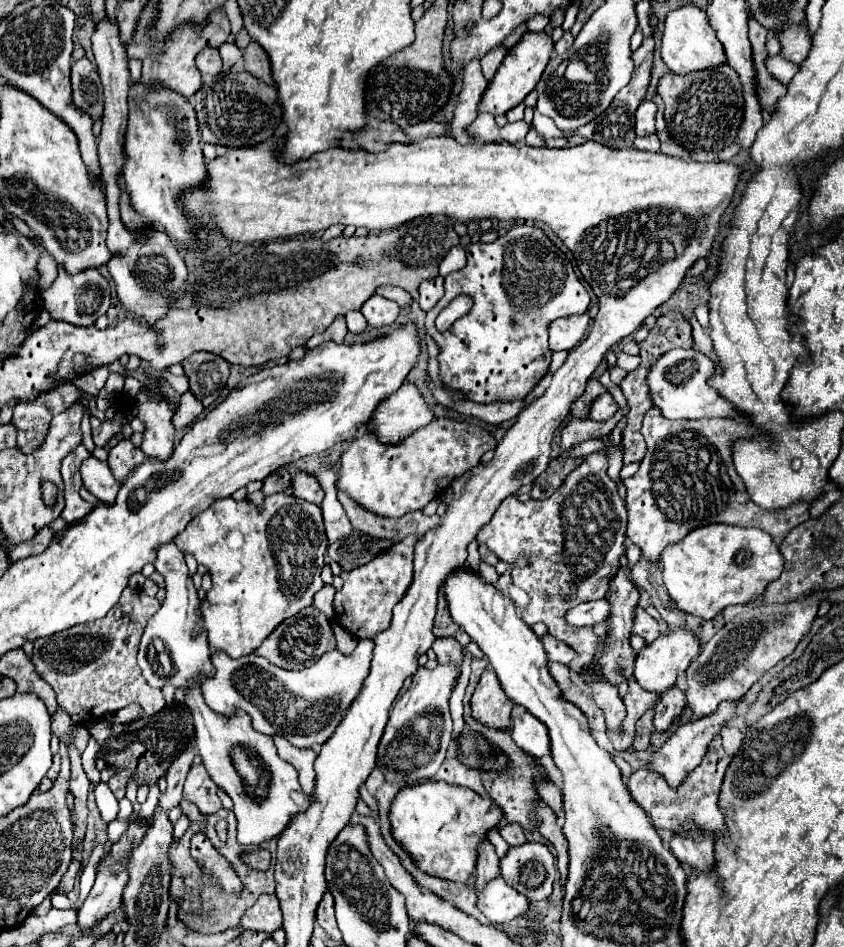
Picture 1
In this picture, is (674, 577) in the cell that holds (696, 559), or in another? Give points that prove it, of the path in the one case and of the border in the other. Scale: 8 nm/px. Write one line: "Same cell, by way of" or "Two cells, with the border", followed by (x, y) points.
Same cell, by way of (683, 569)

